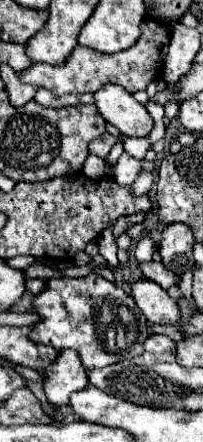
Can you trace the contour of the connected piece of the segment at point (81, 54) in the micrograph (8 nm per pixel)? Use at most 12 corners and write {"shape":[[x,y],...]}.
{"shape":[[152,17],[136,45],[104,55],[78,45],[64,65],[20,81],[56,97],[108,83],[144,91],[164,71],[172,31]]}

